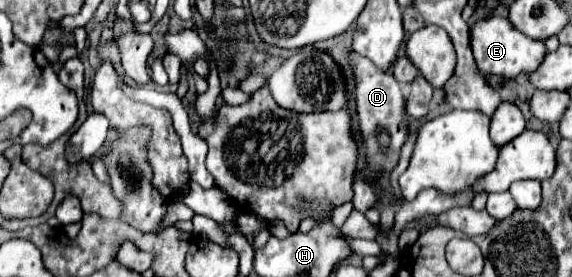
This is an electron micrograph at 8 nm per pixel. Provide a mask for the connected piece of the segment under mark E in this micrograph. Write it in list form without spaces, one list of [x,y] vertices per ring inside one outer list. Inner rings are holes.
[[[489,16],[489,18],[477,18],[469,28],[469,40],[471,50],[477,62],[477,68],[483,74],[497,74],[503,78],[515,78],[517,74],[531,74],[537,70],[545,58],[545,44],[541,40],[531,40],[519,30],[515,30],[507,18],[501,16]]]

